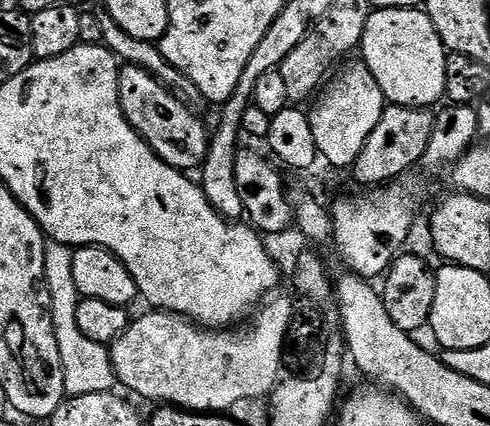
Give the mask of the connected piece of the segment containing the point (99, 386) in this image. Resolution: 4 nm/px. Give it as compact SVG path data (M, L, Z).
M48 240L45 247L45 279L51 296L51 322L57 339L57 351L61 351L61 363L65 375L65 394L67 397L110 393L116 388L117 378L111 362L108 346L93 343L77 327L77 307L81 300L77 283L73 279L73 255L75 249L60 241Z

